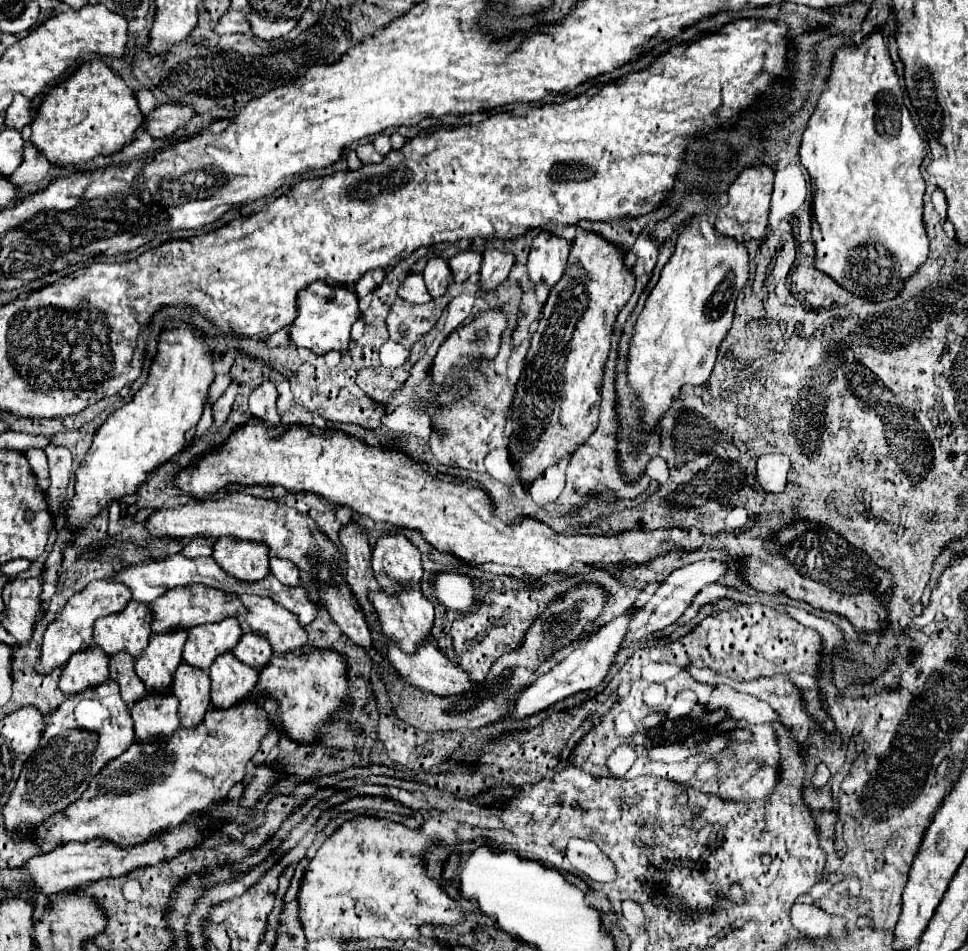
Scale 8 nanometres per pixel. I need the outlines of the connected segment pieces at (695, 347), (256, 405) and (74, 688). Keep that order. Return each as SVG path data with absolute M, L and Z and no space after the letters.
M707 215L695 217L685 231L677 237L675 253L661 269L661 277L653 291L649 293L645 307L635 323L635 333L629 341L629 355L627 355L627 383L637 395L639 409L641 409L641 429L643 433L651 433L671 403L679 397L683 385L703 385L717 359L717 347L725 339L727 331L731 329L735 299L741 289L749 281L749 253L743 243L735 239L717 237L713 225L709 223Z
M263 379L263 383L249 395L249 411L255 419L263 421L267 427L277 427L279 425L279 413L275 409L277 401L277 389L273 381Z
M89 647L69 659L63 667L59 689L65 695L81 693L89 687L97 687L109 679L109 657L97 647Z

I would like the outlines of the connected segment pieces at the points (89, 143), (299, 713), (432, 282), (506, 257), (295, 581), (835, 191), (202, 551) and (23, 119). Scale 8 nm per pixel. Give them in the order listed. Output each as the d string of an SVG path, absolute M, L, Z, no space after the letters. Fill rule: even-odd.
M91 59L45 95L31 123L31 143L55 165L83 165L97 155L119 151L141 123L143 113L127 83L105 61Z
M315 649L303 655L287 653L273 655L271 661L261 669L257 693L271 695L279 703L277 727L281 733L289 735L297 743L311 743L319 729L329 721L331 713L345 707L347 699L347 663L335 651Z
M439 257L431 259L431 261L425 265L425 269L423 269L423 279L425 279L427 291L429 291L429 295L431 295L433 299L445 295L447 283L449 283L449 279L451 279L447 263L445 263L443 259L439 259Z
M497 249L485 251L481 271L479 271L479 275L481 275L479 289L485 293L497 289L497 285L501 285L507 279L513 263L515 263L515 257L511 253L503 253Z
M271 559L271 573L287 587L297 587L299 585L299 575L301 571L297 567L293 567L293 563L289 563L287 559Z
M881 31L865 37L861 45L847 45L837 51L819 105L803 133L799 153L801 165L809 171L813 181L813 265L837 285L865 301L881 303L895 299L903 291L905 281L927 261L929 255L929 239L923 225L925 181L919 171L927 153L925 141L917 133L911 115L903 105L899 77L885 49ZM815 221L819 223L821 235L815 235ZM875 245L881 245L887 251L875 251Z
M191 539L185 549L181 551L185 557L205 557L213 553L213 541L211 539Z
M15 95L13 103L5 111L5 127L21 131L25 125L31 123L31 101L23 95Z

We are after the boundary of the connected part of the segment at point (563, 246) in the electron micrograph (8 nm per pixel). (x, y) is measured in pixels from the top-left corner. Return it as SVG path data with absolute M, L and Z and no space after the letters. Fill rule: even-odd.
M541 233L533 239L533 247L527 261L527 273L531 283L545 283L549 289L561 279L569 255L569 241Z

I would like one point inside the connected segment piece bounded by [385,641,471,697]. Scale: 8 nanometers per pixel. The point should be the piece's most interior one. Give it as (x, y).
(428, 669)

